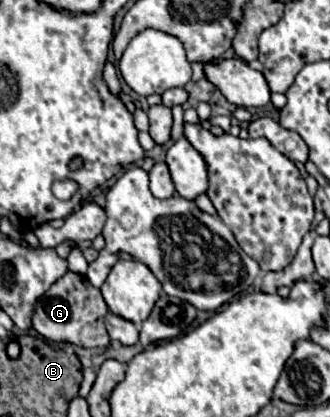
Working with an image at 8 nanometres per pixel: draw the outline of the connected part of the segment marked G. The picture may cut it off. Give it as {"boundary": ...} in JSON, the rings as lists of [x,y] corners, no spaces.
{"boundary":[[[67,271],[59,281],[51,285],[51,289],[35,303],[35,311],[31,317],[33,329],[53,343],[75,343],[81,347],[107,347],[111,343],[103,317],[107,313],[107,303],[99,289],[95,289],[87,277]]]}

